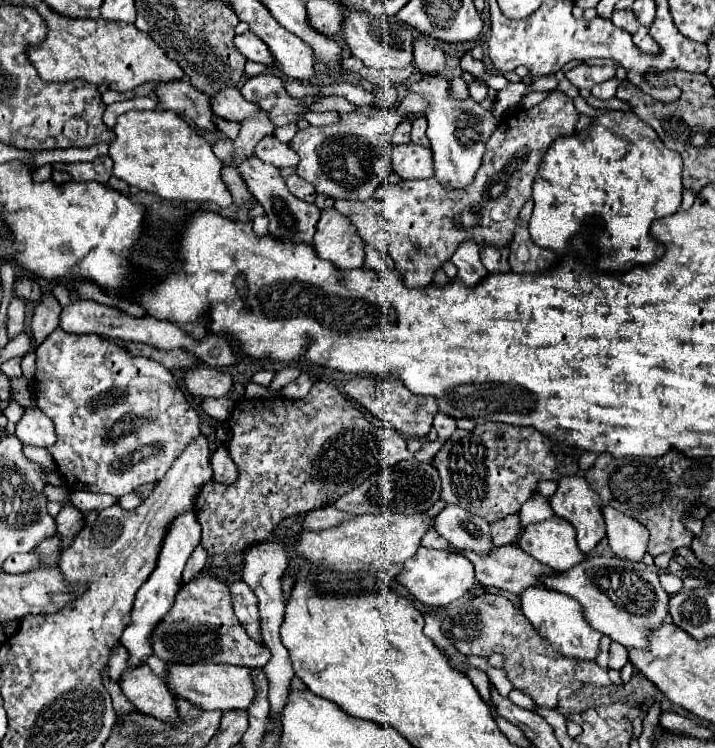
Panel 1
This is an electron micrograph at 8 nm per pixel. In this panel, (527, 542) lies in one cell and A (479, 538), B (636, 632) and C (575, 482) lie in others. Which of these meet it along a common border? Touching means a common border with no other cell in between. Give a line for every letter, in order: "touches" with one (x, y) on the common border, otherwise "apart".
A: apart
B: touches (573, 566)
C: touches (575, 532)

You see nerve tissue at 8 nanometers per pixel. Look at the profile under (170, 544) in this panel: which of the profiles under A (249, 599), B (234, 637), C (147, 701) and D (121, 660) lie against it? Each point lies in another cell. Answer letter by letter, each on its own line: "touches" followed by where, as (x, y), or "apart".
A: apart
B: touches (162, 618)
C: touches (136, 666)
D: touches (127, 651)

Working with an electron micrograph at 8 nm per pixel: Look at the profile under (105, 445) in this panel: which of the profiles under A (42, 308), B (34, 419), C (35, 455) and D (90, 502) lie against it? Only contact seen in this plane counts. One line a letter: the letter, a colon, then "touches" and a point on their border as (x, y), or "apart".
A: touches (46, 336)
B: touches (53, 424)
C: touches (52, 458)
D: touches (96, 493)

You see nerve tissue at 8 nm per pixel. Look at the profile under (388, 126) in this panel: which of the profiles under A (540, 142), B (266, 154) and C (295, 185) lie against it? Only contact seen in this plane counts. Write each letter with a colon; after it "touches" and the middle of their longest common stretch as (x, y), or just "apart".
A: touches (364, 200)
B: touches (296, 153)
C: touches (307, 182)

